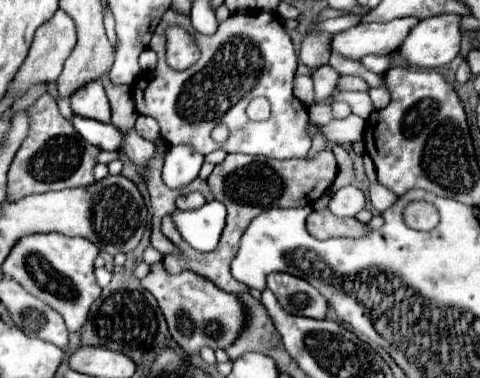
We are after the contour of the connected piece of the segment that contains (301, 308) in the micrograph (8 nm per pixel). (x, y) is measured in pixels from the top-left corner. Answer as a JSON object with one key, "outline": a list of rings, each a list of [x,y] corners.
{"outline":[[[270,274],[268,288],[274,292],[286,312],[308,318],[326,318],[326,300],[306,280],[292,274]]]}

